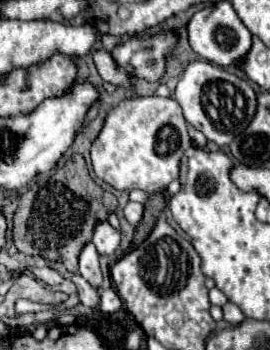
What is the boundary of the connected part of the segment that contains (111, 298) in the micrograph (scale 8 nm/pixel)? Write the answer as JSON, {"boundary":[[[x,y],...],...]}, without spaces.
{"boundary":[[[109,287],[109,289],[101,289],[101,311],[103,313],[117,313],[121,307],[123,307],[123,301],[121,301],[121,297],[117,295],[117,291],[113,289],[113,287]]]}

